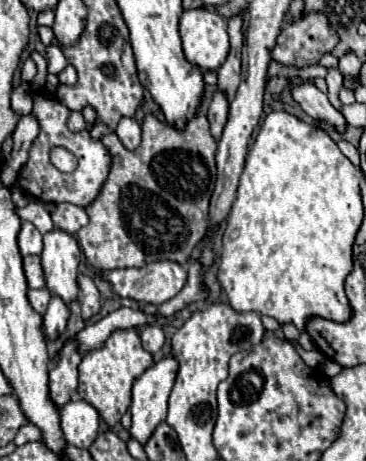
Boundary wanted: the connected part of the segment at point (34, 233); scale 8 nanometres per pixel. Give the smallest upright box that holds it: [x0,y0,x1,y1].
[19,221,43,255]

